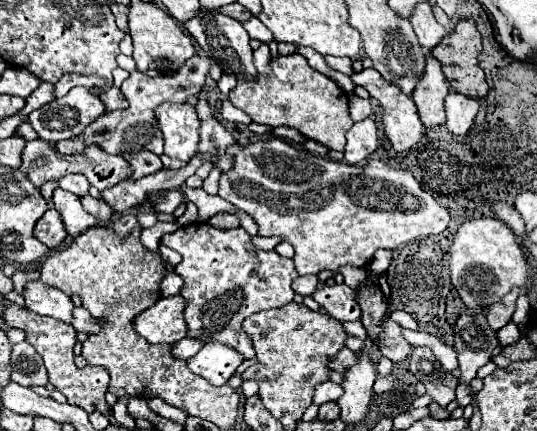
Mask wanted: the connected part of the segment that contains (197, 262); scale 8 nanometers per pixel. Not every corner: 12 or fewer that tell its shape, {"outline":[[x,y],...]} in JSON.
{"outline":[[195,222],[161,242],[187,338],[255,358],[241,322],[293,300],[293,260],[243,228]]}

